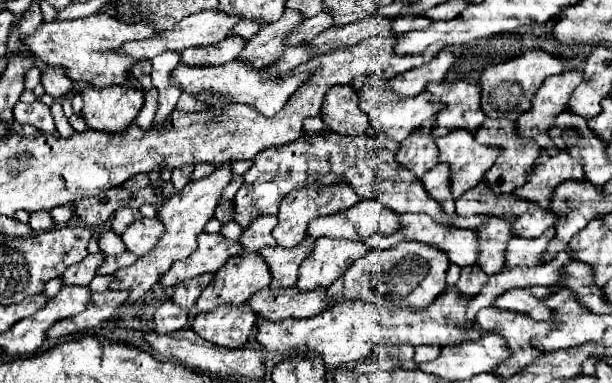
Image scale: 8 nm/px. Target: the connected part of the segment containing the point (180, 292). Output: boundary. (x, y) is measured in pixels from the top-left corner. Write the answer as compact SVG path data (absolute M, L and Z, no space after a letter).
M204 273L200 277L192 277L192 279L176 285L174 287L174 303L178 307L186 309L186 311L192 309L194 303L196 303L196 299L200 297L202 289L206 289L210 281L212 281L212 273Z

